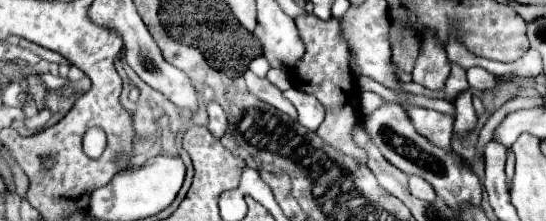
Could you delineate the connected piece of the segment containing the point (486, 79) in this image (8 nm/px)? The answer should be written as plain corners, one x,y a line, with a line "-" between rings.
471,67
467,71
467,81
469,81
469,85
473,89
493,89
495,83
497,83
497,79
489,71
485,71
481,67

